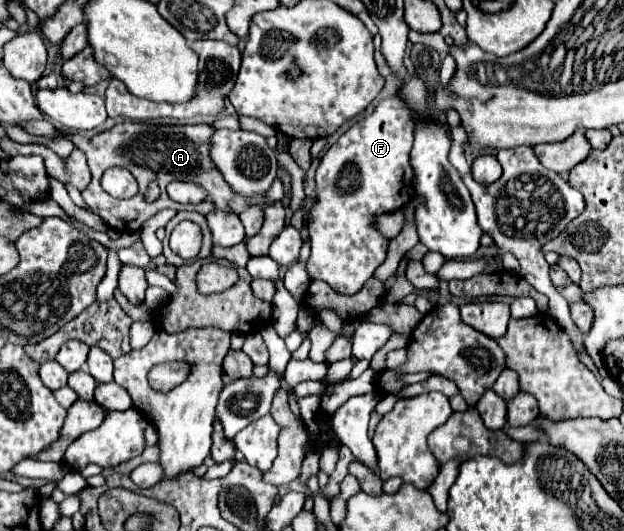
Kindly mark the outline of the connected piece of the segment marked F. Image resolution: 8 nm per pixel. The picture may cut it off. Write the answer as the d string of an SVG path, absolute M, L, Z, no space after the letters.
M383 99L375 111L353 127L349 127L335 145L331 145L317 167L317 203L309 211L309 233L311 233L311 257L305 263L305 271L311 279L321 279L331 285L333 291L341 295L355 295L361 291L365 281L383 263L387 253L387 239L375 229L373 215L389 213L411 201L413 173L409 165L409 151L413 147L413 121L411 113L401 103L401 99Z

